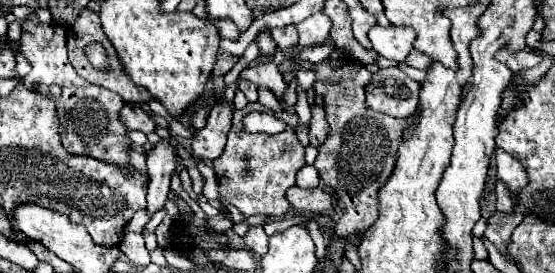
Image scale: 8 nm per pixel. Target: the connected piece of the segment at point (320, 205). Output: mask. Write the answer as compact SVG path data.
M297 185L289 187L287 199L295 211L315 213L315 215L319 215L319 213L331 209L331 205L335 205L335 195L329 195L329 193L321 191L319 187L317 189L301 189Z

